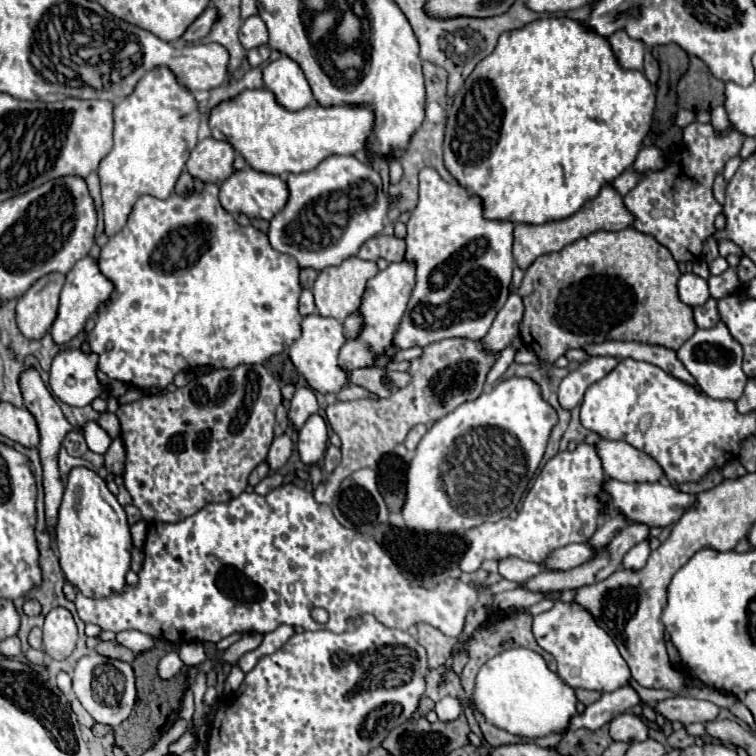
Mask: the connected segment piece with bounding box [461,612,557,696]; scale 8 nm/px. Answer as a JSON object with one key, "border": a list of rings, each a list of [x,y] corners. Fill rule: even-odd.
{"border":[[[511,612],[511,614],[507,614],[505,618],[497,620],[497,624],[485,624],[485,626],[481,626],[481,628],[473,634],[473,638],[465,644],[465,650],[469,652],[469,662],[465,664],[465,668],[463,668],[463,672],[461,672],[461,684],[463,684],[463,690],[465,690],[467,696],[471,696],[471,692],[473,692],[473,682],[475,682],[475,674],[477,674],[477,670],[485,664],[485,660],[489,660],[489,658],[493,658],[493,656],[497,656],[497,654],[501,654],[503,650],[509,650],[509,648],[523,646],[523,648],[535,650],[537,654],[541,654],[541,656],[547,660],[547,664],[549,664],[551,670],[557,668],[555,658],[553,658],[549,652],[545,652],[543,648],[539,648],[535,636],[533,636],[533,632],[531,632],[531,622],[533,622],[533,616],[521,614],[521,612]]]}

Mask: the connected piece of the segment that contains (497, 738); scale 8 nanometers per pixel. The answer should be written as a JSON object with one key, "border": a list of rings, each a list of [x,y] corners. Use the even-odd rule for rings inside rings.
{"border":[[[475,712],[475,718],[477,718],[477,722],[481,724],[481,732],[483,732],[485,740],[487,740],[493,748],[503,746],[503,744],[521,744],[521,742],[525,742],[525,740],[521,740],[521,738],[517,738],[517,736],[511,736],[511,734],[499,730],[499,728],[495,728],[495,726],[489,726],[479,712]]]}

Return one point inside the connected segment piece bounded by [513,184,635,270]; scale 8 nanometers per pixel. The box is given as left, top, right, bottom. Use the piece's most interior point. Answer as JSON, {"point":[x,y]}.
{"point":[606,211]}

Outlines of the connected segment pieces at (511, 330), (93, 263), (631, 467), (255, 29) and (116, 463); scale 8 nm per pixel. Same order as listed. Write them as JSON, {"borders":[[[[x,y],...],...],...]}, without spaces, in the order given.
{"borders":[[[[509,296],[505,306],[497,312],[497,318],[495,318],[491,330],[481,340],[483,348],[501,352],[517,336],[521,318],[523,318],[523,298],[521,296]]],[[[85,256],[83,260],[79,260],[67,274],[67,282],[61,290],[59,314],[51,326],[53,340],[57,344],[67,344],[71,338],[75,338],[85,328],[85,322],[93,318],[99,312],[99,308],[111,298],[111,292],[113,292],[113,284],[111,280],[107,280],[107,276],[103,276],[103,272],[99,272],[97,260],[91,256]]],[[[601,438],[595,444],[595,448],[603,462],[603,470],[609,478],[615,478],[621,482],[659,482],[663,480],[661,466],[651,456],[647,456],[643,450],[637,450],[627,442]]],[[[251,16],[251,18],[247,18],[247,20],[243,22],[241,30],[239,30],[239,40],[241,40],[241,44],[243,44],[245,50],[265,46],[267,40],[269,40],[265,22],[263,22],[259,16]]],[[[115,438],[111,442],[111,448],[103,454],[103,458],[105,458],[107,472],[117,474],[117,476],[123,474],[123,470],[125,470],[125,448],[123,448],[121,438]]]]}

